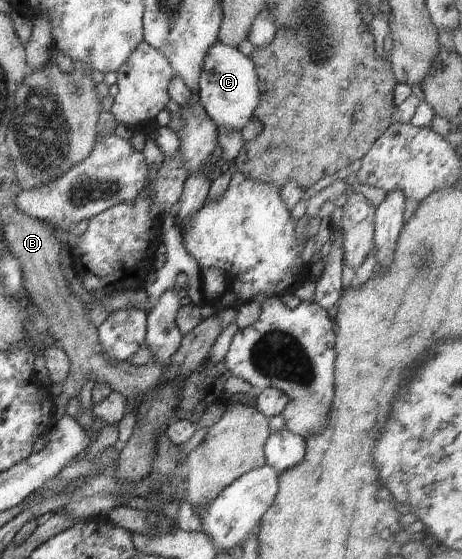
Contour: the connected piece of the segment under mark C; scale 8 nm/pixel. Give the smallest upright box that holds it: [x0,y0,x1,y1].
[198,42,260,132]

